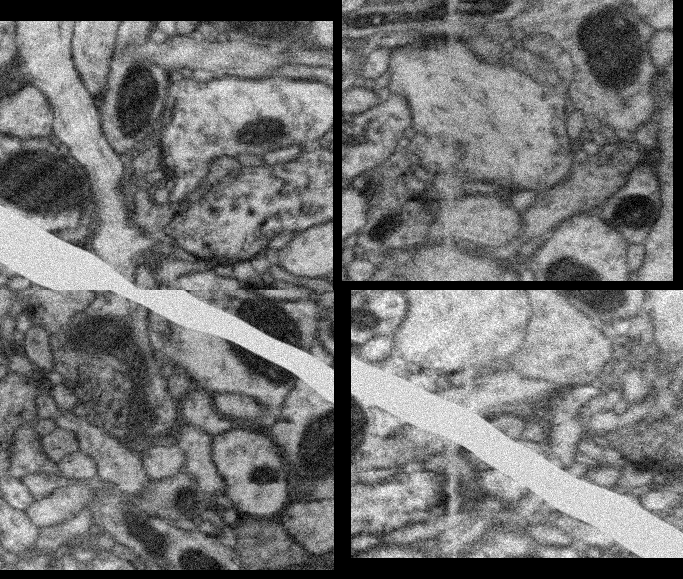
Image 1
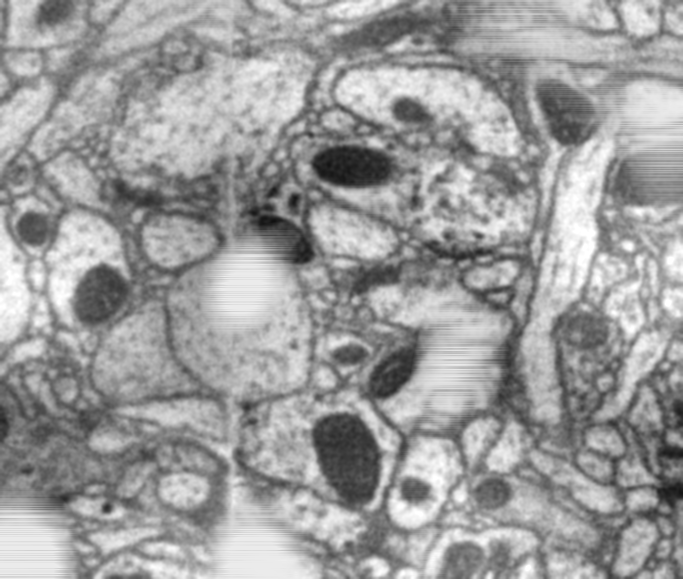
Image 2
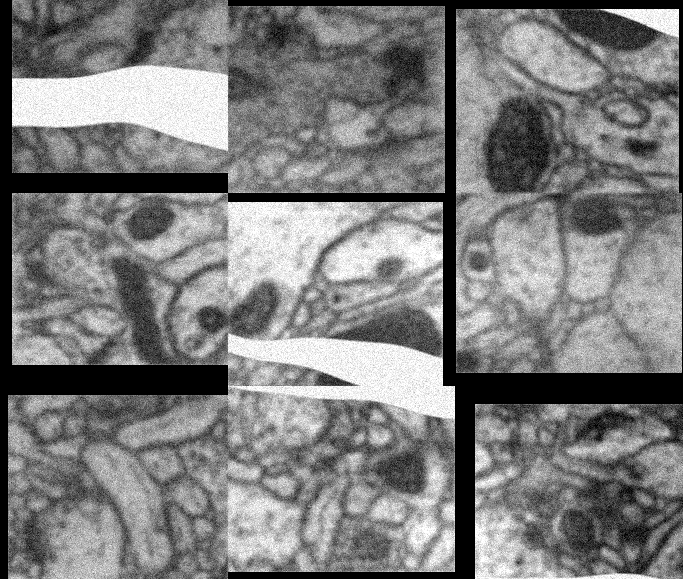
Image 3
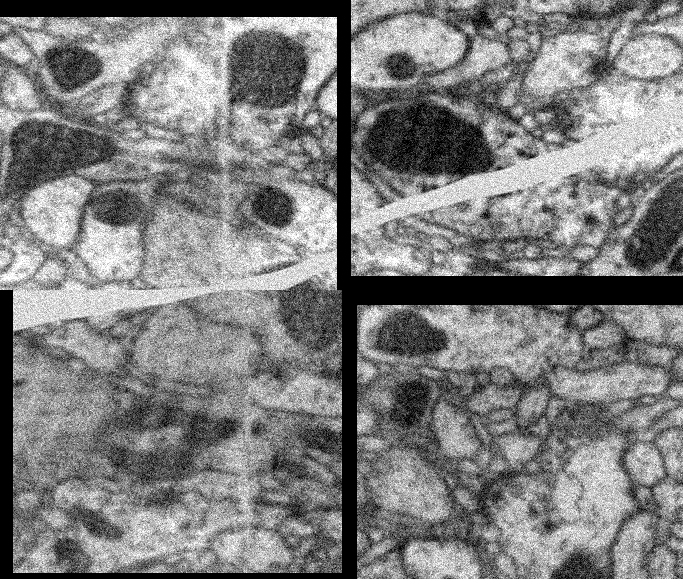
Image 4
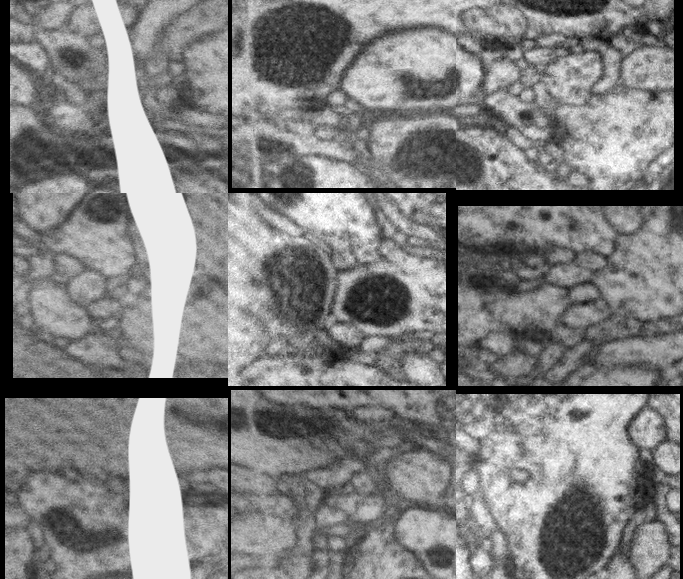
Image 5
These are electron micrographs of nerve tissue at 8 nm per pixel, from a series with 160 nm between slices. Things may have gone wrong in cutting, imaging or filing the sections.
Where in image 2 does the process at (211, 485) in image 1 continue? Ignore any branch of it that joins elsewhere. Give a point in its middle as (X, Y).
(477, 437)

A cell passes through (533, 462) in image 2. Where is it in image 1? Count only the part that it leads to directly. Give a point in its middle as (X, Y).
(62, 503)

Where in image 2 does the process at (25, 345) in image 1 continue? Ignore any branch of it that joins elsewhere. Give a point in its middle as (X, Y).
(623, 304)

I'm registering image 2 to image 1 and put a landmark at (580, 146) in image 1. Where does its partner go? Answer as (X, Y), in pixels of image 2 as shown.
(96, 161)

